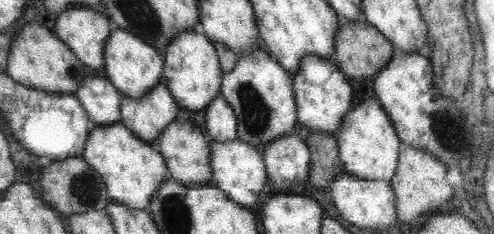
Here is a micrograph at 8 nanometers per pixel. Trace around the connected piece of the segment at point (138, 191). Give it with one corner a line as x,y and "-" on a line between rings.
119,121
108,125
92,125
80,159
101,176
109,201
131,209
146,210
150,198
154,197
154,192
163,183
161,153
150,149

